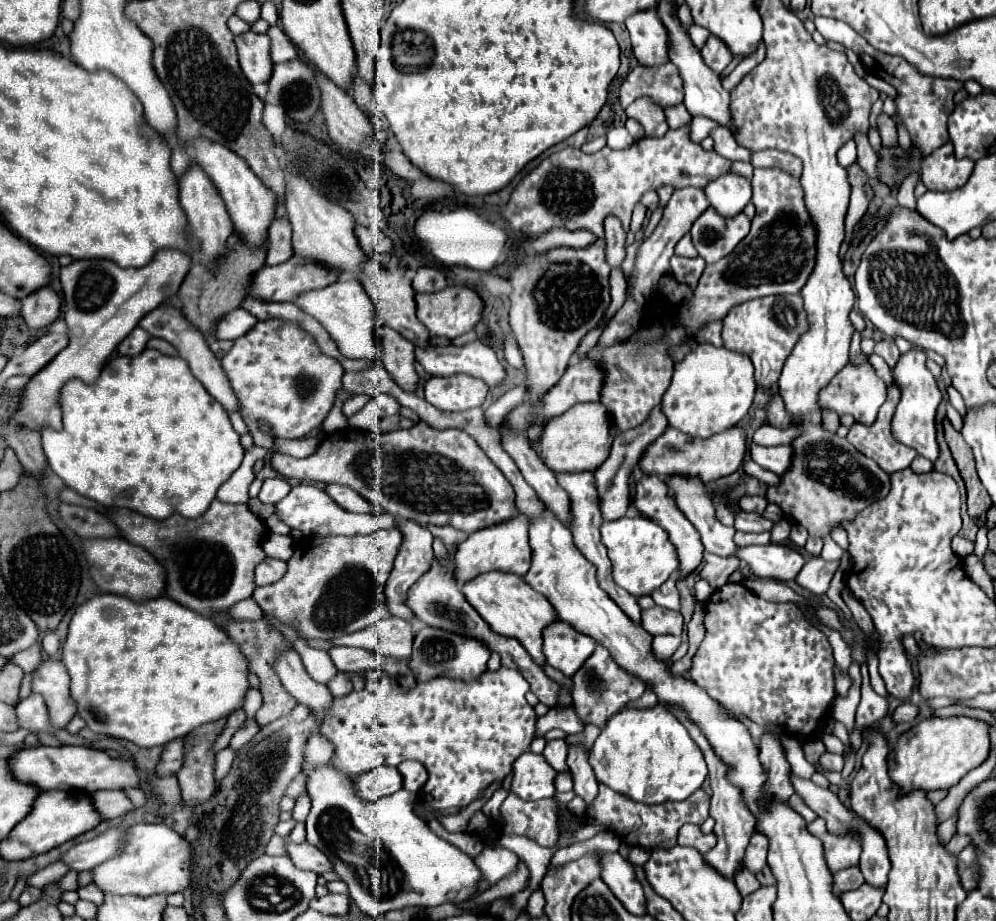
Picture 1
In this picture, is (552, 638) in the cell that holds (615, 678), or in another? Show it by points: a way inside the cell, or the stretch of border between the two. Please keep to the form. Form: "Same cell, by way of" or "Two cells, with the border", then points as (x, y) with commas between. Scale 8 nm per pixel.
Two cells, with the border (571, 678), (583, 666), (583, 663), (586, 663), (586, 660), (590, 658), (598, 644)

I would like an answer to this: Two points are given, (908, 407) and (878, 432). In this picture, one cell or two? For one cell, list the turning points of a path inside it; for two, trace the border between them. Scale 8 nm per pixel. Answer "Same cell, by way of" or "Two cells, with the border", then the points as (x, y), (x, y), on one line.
Two cells, with the border (894, 382), (899, 388), (900, 399), (892, 418), (893, 437), (899, 443), (912, 447), (918, 454)

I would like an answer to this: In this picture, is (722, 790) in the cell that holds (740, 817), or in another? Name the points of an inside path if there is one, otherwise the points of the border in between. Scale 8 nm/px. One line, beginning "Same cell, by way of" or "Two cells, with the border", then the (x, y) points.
Same cell, by way of (742, 814)

